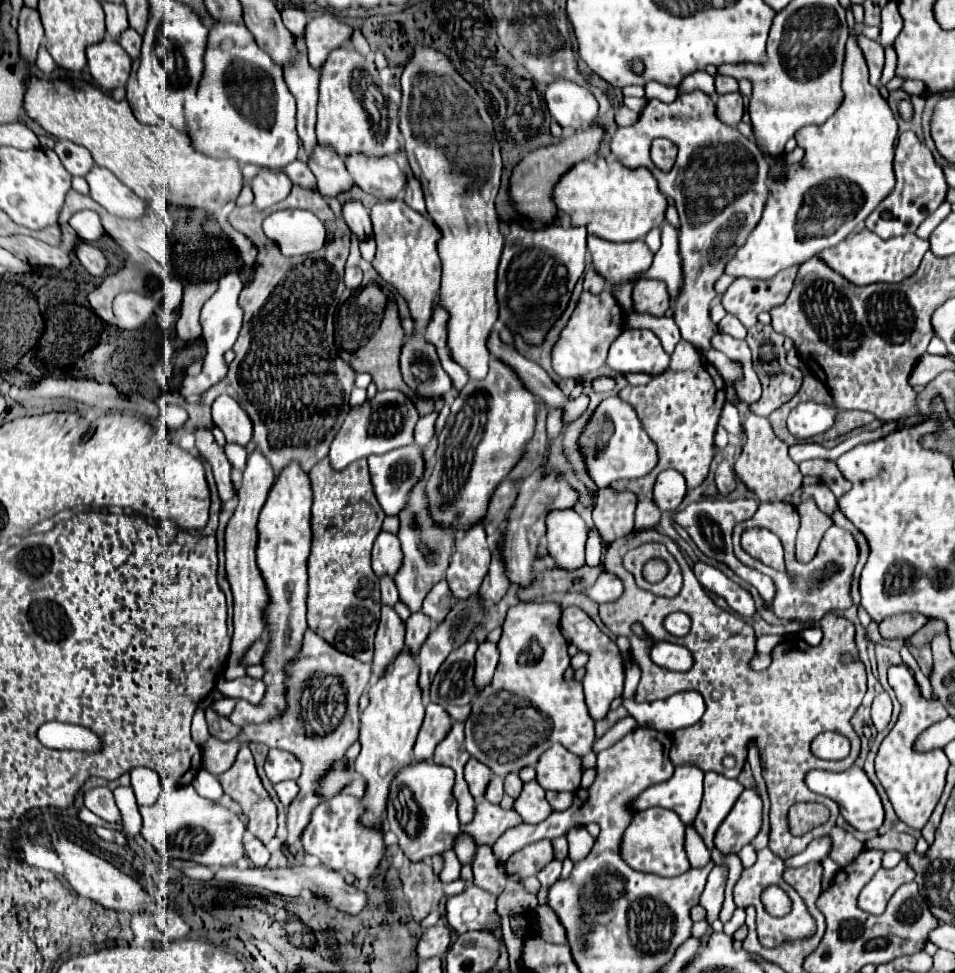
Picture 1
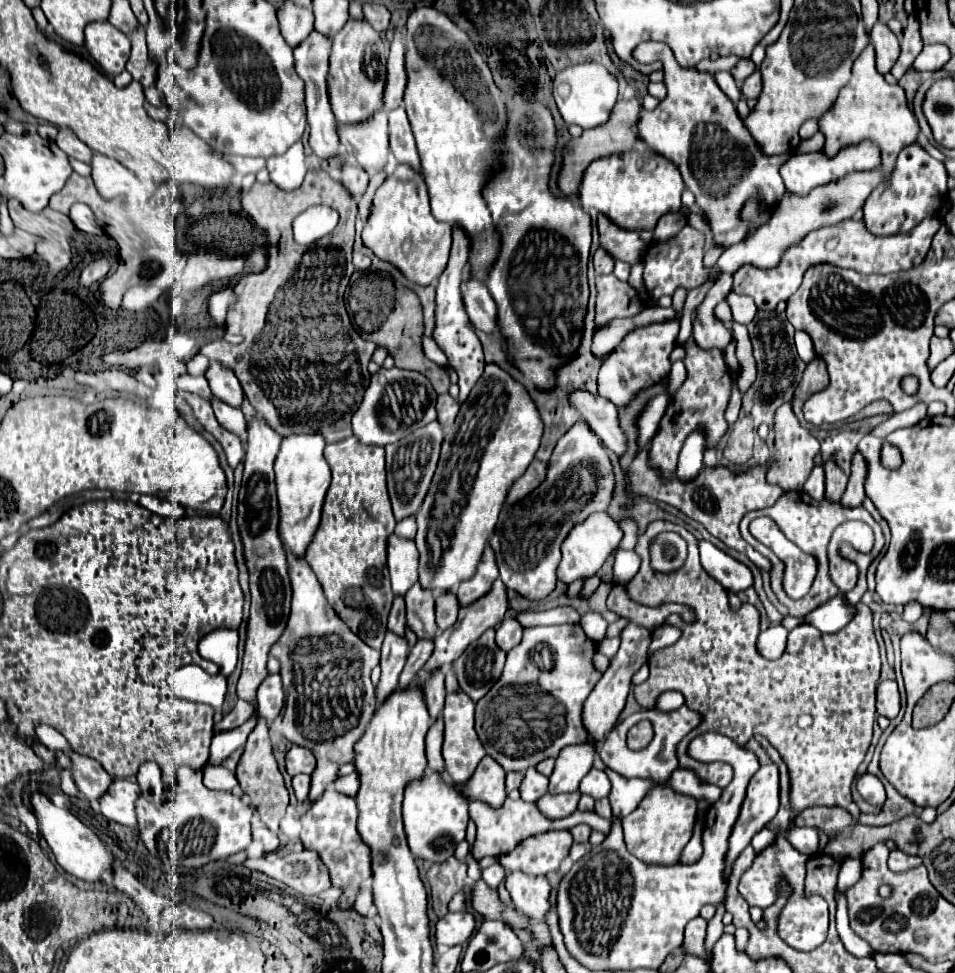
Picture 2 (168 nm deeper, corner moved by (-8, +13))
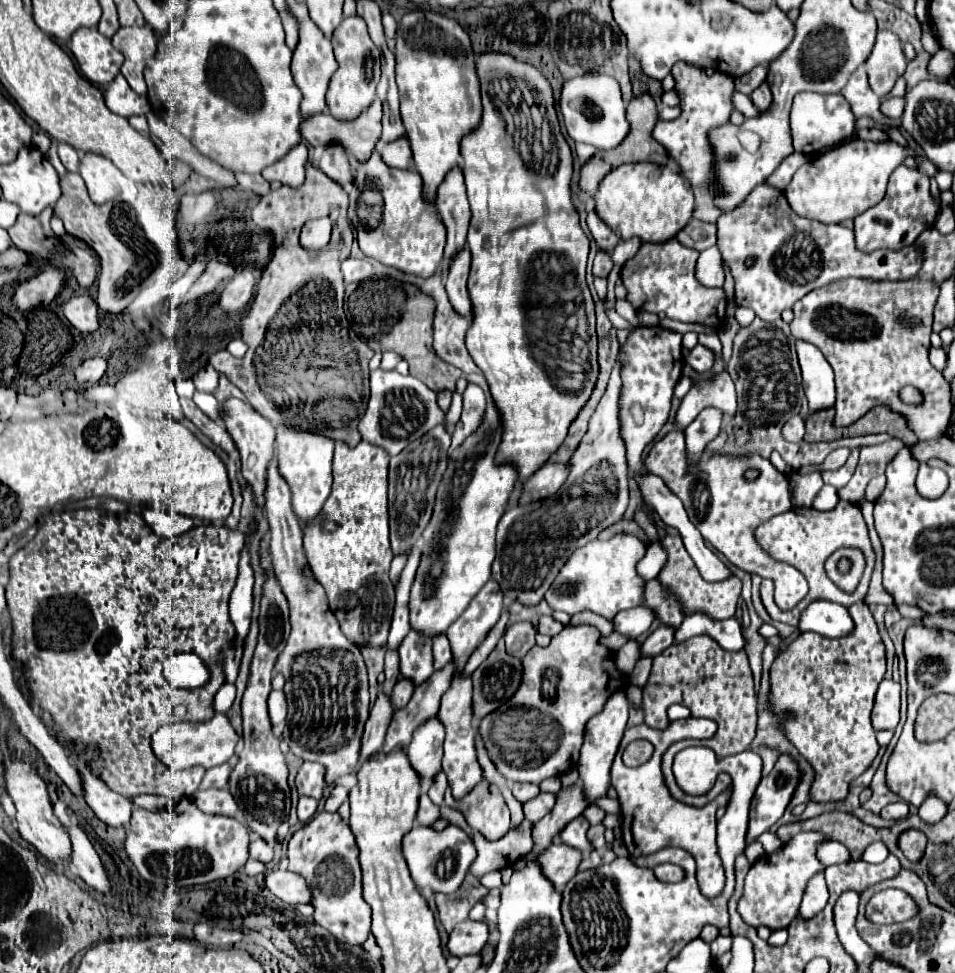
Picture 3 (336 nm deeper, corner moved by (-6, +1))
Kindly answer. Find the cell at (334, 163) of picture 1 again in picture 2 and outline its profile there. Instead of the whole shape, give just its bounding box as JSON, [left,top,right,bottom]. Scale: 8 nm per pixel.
[295,31,339,161]

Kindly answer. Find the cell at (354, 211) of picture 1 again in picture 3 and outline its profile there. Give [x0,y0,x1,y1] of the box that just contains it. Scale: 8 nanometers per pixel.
[319,141,353,187]

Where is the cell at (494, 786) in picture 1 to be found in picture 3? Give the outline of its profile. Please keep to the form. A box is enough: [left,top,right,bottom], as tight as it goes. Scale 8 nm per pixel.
[513,783,541,803]

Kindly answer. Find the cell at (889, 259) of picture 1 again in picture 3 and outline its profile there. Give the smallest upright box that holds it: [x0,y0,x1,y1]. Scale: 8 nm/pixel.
[717,183,921,321]

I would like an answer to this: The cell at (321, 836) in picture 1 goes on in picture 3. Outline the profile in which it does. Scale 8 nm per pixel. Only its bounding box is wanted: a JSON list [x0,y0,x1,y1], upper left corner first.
[289,813,371,945]

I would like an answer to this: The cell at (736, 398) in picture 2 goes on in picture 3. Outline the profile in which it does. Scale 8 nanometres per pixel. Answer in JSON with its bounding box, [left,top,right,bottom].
[677,371,737,429]

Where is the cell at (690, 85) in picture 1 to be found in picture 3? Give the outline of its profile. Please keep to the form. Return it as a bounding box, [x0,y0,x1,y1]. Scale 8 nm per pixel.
[733,91,759,119]

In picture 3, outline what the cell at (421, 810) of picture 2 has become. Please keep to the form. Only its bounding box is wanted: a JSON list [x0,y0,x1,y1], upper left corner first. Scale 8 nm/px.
[403,825,477,893]

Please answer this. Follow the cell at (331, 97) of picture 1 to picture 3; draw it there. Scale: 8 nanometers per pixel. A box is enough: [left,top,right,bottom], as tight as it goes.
[327,15,379,119]

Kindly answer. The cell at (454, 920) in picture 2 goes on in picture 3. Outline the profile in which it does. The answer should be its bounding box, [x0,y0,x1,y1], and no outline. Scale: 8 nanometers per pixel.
[447,919,489,957]

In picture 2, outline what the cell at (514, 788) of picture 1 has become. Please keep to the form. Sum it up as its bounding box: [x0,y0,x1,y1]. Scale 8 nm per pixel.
[519,769,549,803]

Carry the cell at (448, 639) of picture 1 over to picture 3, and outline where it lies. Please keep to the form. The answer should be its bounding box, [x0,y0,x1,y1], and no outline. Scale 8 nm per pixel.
[407,717,445,791]

